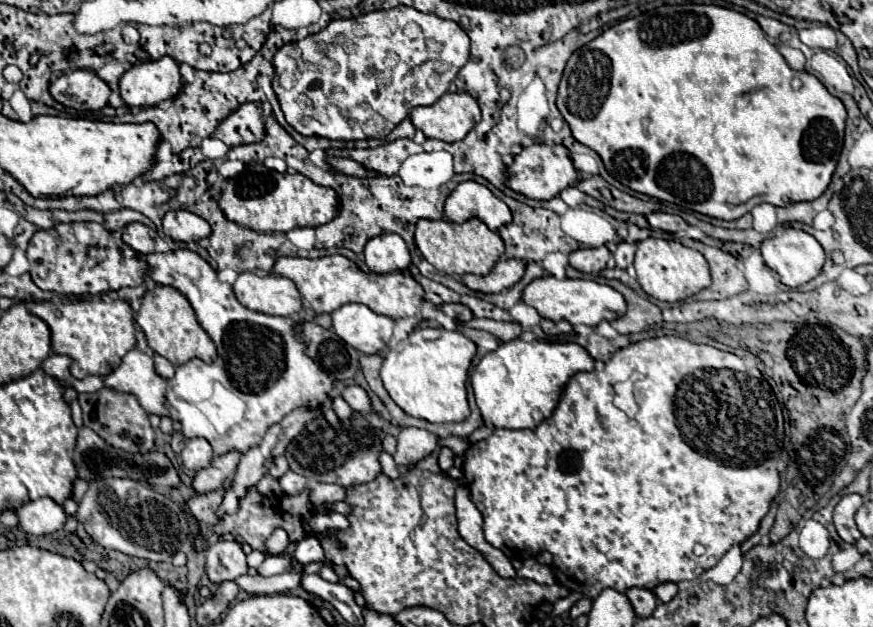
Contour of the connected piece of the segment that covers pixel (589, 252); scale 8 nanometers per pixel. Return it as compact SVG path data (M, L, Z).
M607 247L597 249L579 249L569 255L569 265L583 271L583 273L599 273L607 267L611 253Z

